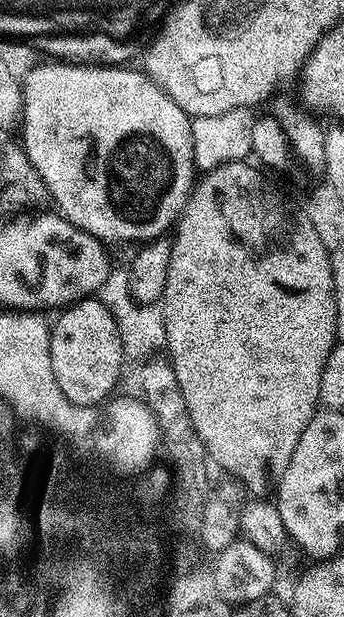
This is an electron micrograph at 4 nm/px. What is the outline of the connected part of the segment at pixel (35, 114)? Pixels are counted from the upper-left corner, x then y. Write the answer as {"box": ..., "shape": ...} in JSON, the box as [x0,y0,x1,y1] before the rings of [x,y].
{"box":[22,62,197,245],"shape":[[[67,62],[64,68],[44,68],[35,75],[31,87],[22,86],[23,91],[23,152],[29,157],[33,169],[47,187],[50,202],[55,202],[58,214],[77,229],[89,233],[104,245],[122,245],[135,243],[142,245],[150,240],[166,236],[174,228],[179,214],[182,213],[187,198],[197,182],[197,168],[193,161],[193,133],[191,132],[192,116],[184,113],[165,92],[155,84],[142,70],[129,70],[126,66],[76,65]]]}

